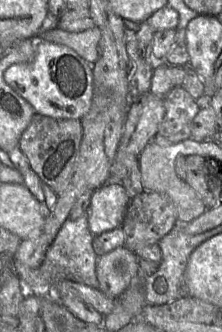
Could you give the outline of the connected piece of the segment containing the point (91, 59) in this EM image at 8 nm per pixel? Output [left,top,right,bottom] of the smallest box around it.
[36,27,101,64]

